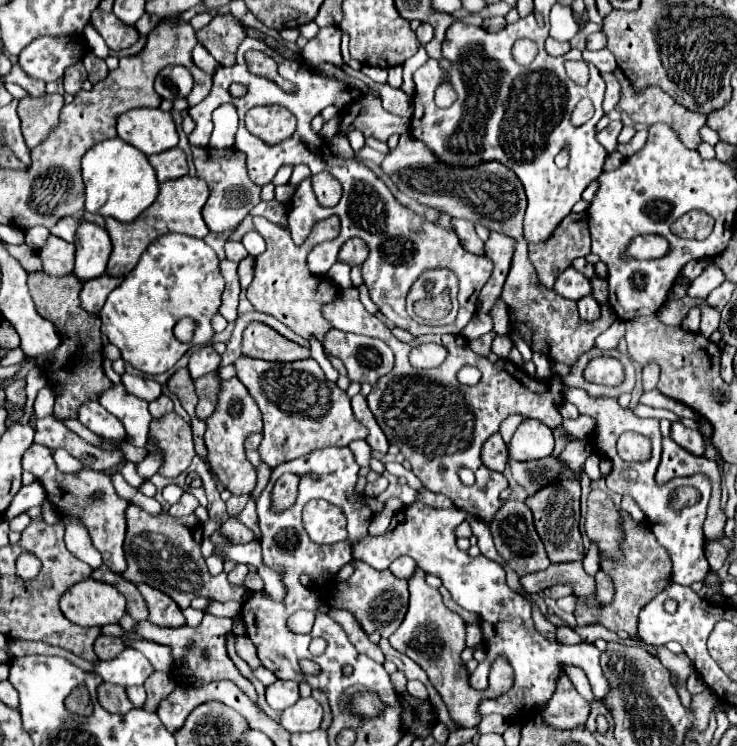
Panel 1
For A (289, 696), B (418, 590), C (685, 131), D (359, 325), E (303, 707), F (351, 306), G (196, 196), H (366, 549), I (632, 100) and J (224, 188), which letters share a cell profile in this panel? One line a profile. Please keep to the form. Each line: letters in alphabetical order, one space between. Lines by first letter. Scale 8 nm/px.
A
B
C I
D F
E
G
H
J

